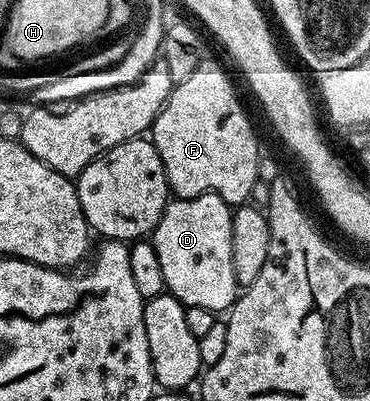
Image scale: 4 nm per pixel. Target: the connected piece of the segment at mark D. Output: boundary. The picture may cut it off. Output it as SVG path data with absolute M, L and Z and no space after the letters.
M204 193L198 197L183 197L170 200L165 206L159 223L153 228L151 240L159 255L159 267L163 271L166 290L187 307L207 307L215 315L232 309L239 296L235 279L235 266L231 264L231 227L234 210L218 193Z

